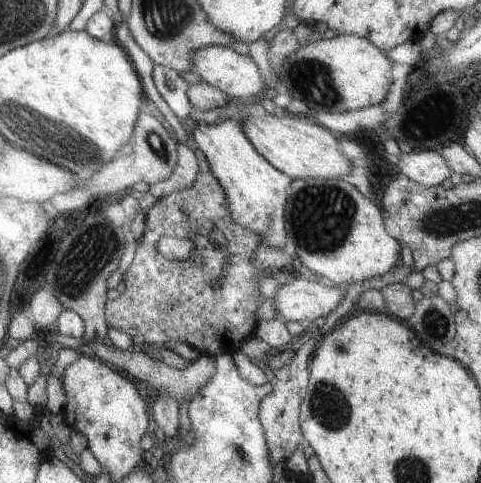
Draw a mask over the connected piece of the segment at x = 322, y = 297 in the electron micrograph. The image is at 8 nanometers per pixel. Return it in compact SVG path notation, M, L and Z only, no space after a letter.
M296 277L292 283L282 285L272 299L282 321L314 323L314 319L334 311L344 301L344 295L338 285L322 285L320 281Z

